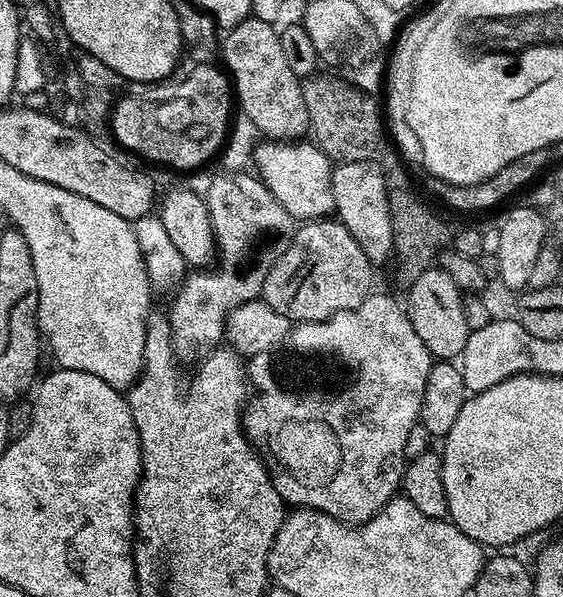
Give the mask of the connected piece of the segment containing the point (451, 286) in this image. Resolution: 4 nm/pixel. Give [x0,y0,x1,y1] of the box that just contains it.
[406,266,469,361]

